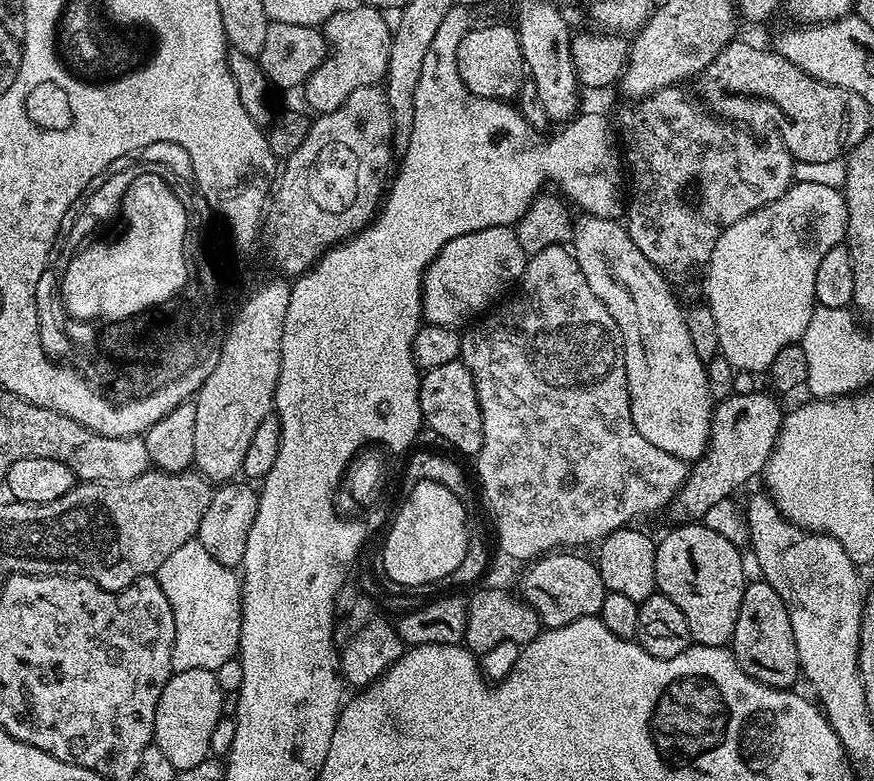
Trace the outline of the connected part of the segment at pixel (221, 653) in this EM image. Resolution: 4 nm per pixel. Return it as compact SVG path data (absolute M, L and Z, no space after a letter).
M197 539L186 542L186 546L178 546L178 550L174 550L174 554L170 554L170 558L166 558L166 562L162 562L162 566L154 573L157 580L160 581L162 590L166 594L166 598L170 602L170 610L174 610L174 646L172 647L172 670L173 672L181 672L182 670L210 670L215 672L216 669L224 665L228 660L233 659L240 651L240 631L242 630L242 580L233 569L222 566L222 562L214 562L214 558L210 558L210 554L206 554L206 546L202 546Z

